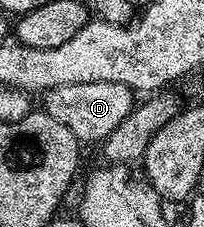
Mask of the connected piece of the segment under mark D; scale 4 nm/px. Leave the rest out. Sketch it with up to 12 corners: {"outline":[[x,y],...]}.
{"outline":[[69,83],[42,108],[79,142],[102,143],[125,123],[125,83]]}

